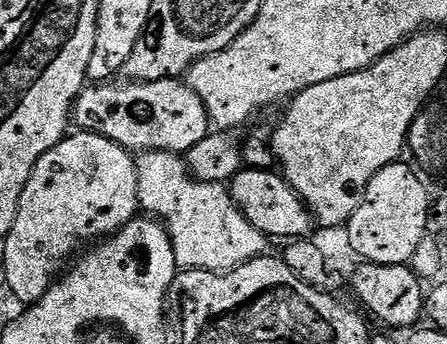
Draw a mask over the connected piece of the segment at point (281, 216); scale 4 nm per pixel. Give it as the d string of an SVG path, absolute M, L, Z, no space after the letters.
M245 167L241 169L240 174L232 178L230 192L242 215L246 215L248 222L258 227L258 231L262 231L269 239L304 239L309 236L307 233L311 231L312 225L314 226L314 218L308 212L304 200L289 187L279 172Z

